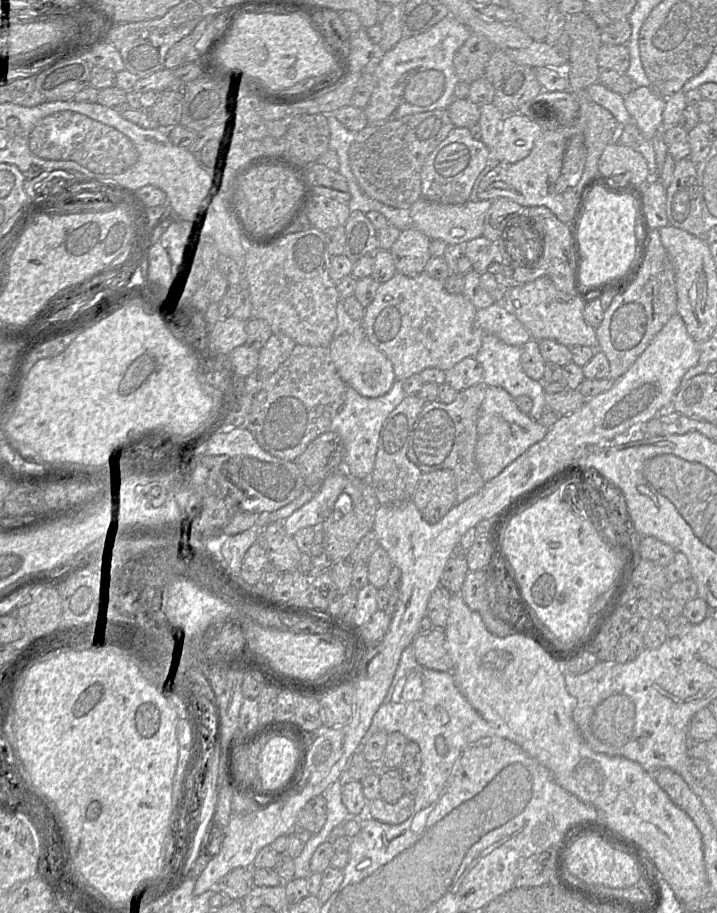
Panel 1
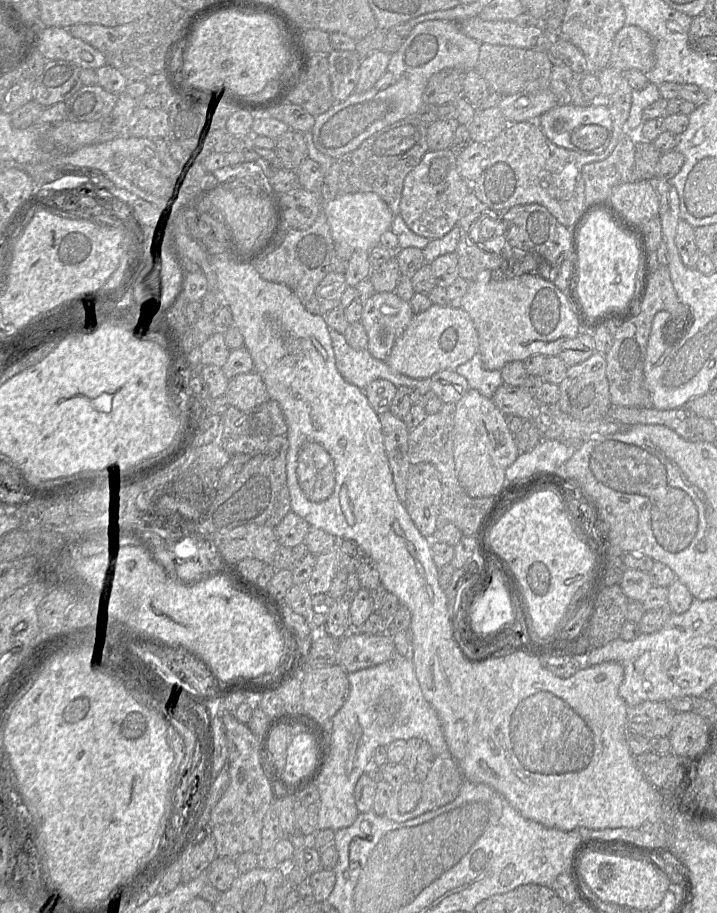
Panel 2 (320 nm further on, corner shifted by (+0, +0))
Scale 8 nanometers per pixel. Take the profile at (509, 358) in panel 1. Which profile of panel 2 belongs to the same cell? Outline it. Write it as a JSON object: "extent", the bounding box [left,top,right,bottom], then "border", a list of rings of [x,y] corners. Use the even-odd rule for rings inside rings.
{"extent":[454,352,504,398],"border":[[[478,352],[454,371],[466,378],[470,389],[477,390],[487,398],[491,398],[498,387],[504,383],[499,370],[483,368],[481,355]]]}

